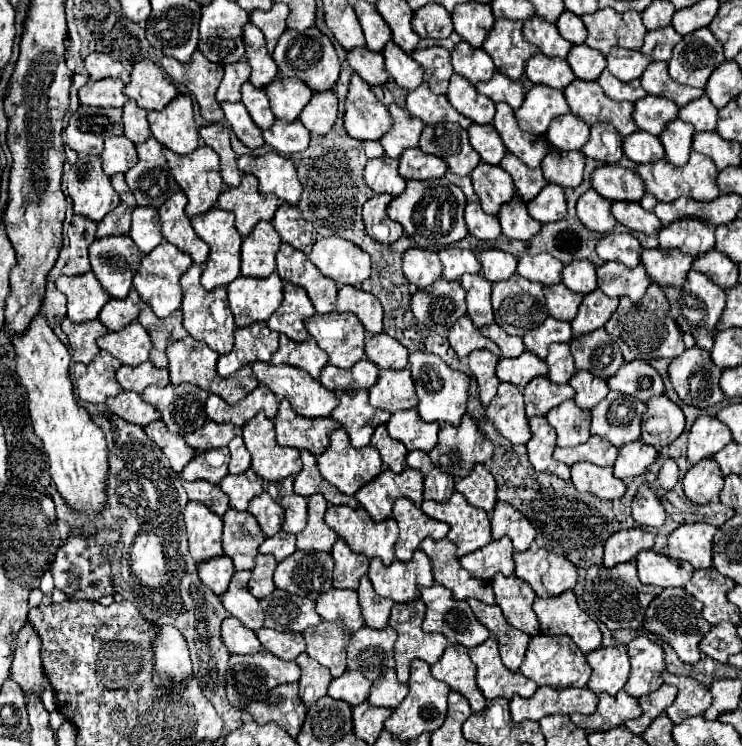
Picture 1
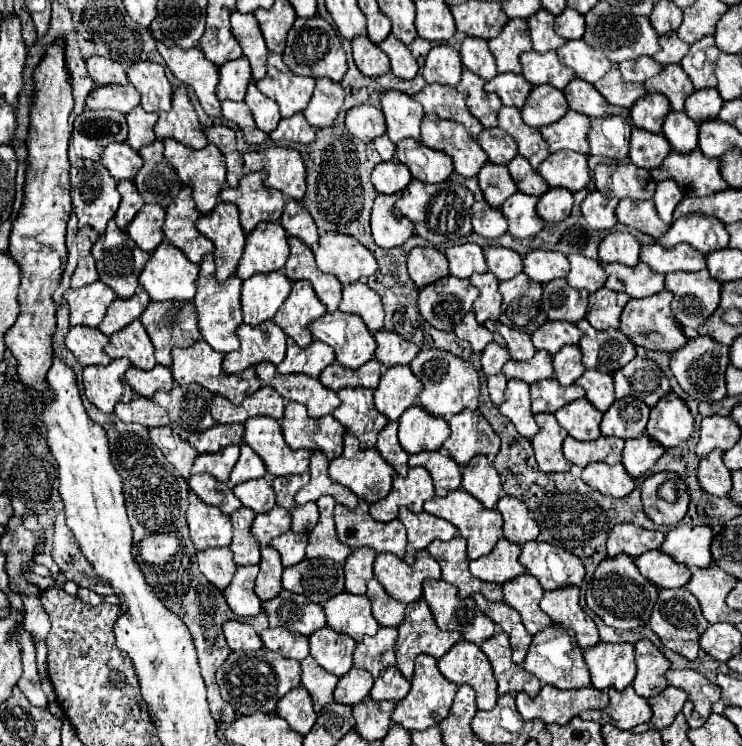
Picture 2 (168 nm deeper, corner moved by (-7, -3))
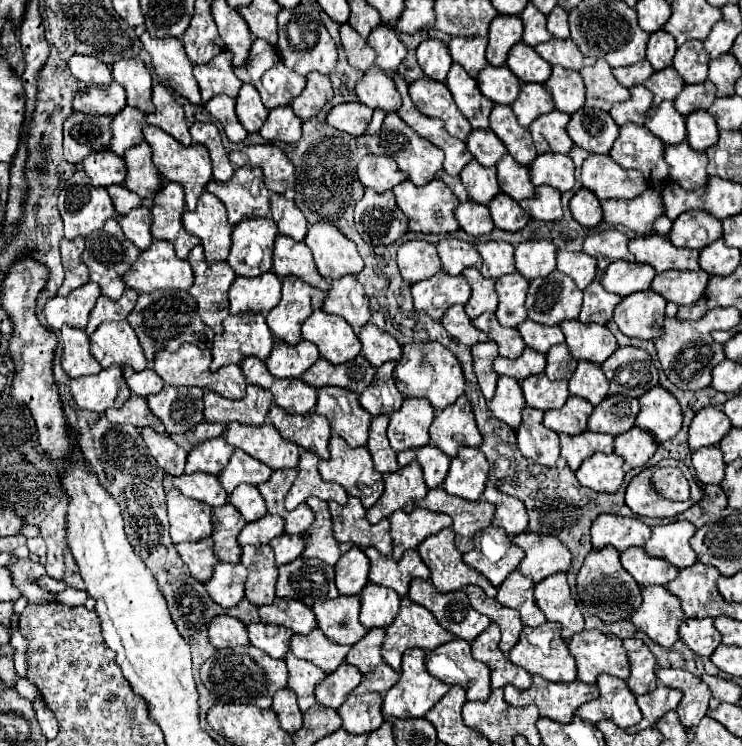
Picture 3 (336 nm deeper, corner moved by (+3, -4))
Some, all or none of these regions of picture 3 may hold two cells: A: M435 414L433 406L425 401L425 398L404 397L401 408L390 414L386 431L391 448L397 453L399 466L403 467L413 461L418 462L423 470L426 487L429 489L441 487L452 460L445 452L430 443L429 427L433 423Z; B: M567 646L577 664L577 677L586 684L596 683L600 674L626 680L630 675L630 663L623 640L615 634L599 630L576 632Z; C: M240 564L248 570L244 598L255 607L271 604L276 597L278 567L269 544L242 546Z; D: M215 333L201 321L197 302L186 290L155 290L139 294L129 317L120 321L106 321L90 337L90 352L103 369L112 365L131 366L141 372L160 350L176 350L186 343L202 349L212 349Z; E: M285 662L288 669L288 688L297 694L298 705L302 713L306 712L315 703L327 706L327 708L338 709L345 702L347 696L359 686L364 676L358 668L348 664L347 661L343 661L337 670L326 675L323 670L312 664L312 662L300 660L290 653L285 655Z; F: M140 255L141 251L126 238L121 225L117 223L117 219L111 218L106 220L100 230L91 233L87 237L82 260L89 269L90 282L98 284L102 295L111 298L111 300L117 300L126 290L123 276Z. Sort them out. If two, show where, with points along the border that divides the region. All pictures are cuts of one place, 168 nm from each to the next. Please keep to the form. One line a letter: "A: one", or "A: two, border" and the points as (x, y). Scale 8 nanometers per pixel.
A: two, border (430, 443), (402, 449), (397, 453)
B: one
C: one
D: two, border (127, 319), (126, 321), (135, 333), (149, 364)
E: two, border (325, 675), (316, 685), (313, 692), (316, 702)
F: one

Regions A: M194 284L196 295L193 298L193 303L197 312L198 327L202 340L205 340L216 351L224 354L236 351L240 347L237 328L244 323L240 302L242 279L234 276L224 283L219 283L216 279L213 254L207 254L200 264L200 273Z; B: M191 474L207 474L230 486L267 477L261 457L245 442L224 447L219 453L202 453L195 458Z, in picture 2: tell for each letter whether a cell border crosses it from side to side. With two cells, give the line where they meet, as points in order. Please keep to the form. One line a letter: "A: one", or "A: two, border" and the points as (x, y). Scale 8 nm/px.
A: one
B: two, border (240, 445), (237, 460), (229, 473), (228, 482)

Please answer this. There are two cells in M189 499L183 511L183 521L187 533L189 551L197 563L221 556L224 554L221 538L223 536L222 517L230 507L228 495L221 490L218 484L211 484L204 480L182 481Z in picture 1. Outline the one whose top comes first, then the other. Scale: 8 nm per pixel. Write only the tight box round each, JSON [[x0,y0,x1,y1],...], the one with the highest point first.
[[182,480,230,517],[183,501,224,563]]

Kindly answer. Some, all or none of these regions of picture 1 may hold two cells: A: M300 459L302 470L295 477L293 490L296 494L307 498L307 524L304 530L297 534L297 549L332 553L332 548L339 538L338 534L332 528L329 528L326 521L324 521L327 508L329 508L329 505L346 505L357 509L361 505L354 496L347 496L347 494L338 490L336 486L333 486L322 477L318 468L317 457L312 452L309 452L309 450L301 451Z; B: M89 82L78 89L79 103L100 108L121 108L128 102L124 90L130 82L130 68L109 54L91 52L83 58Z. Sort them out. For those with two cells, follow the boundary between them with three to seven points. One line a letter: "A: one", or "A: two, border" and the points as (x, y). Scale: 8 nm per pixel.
A: two, border (307, 499), (314, 493), (319, 493), (329, 504)
B: two, border (89, 79), (96, 80), (115, 77), (124, 85)

